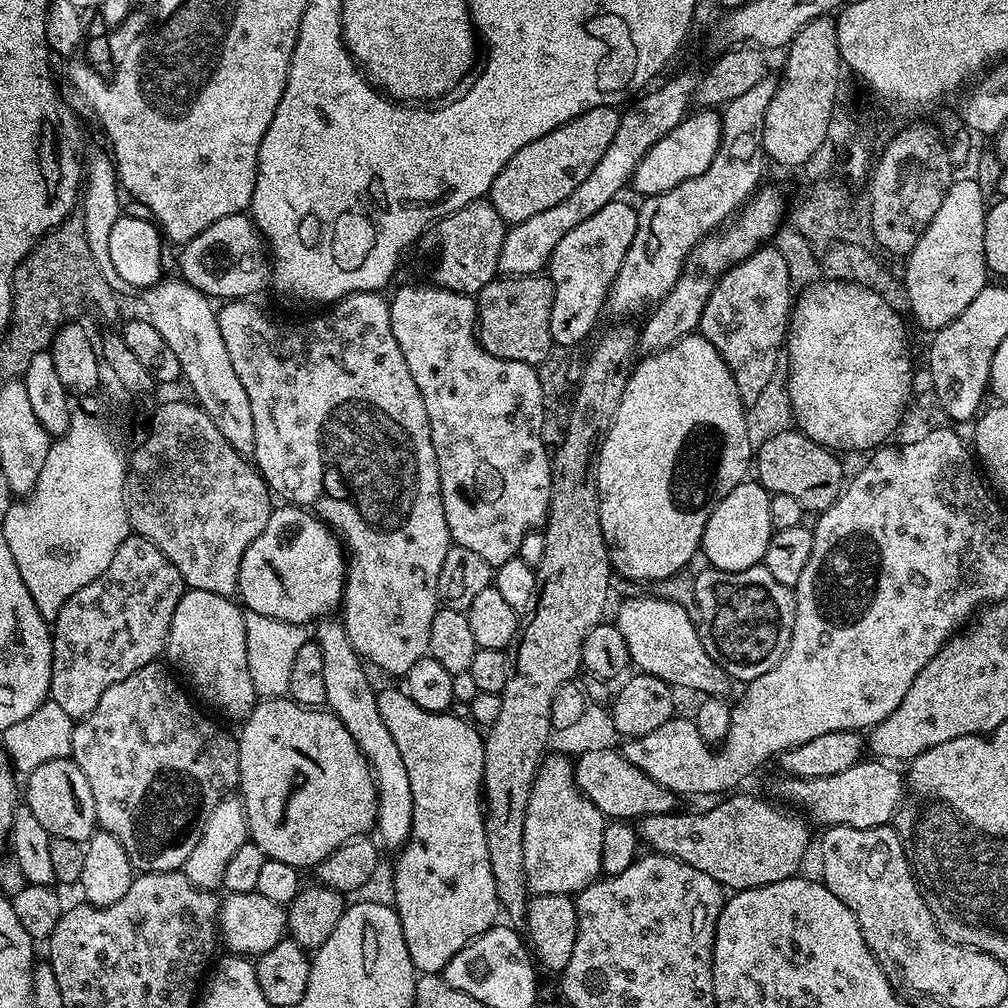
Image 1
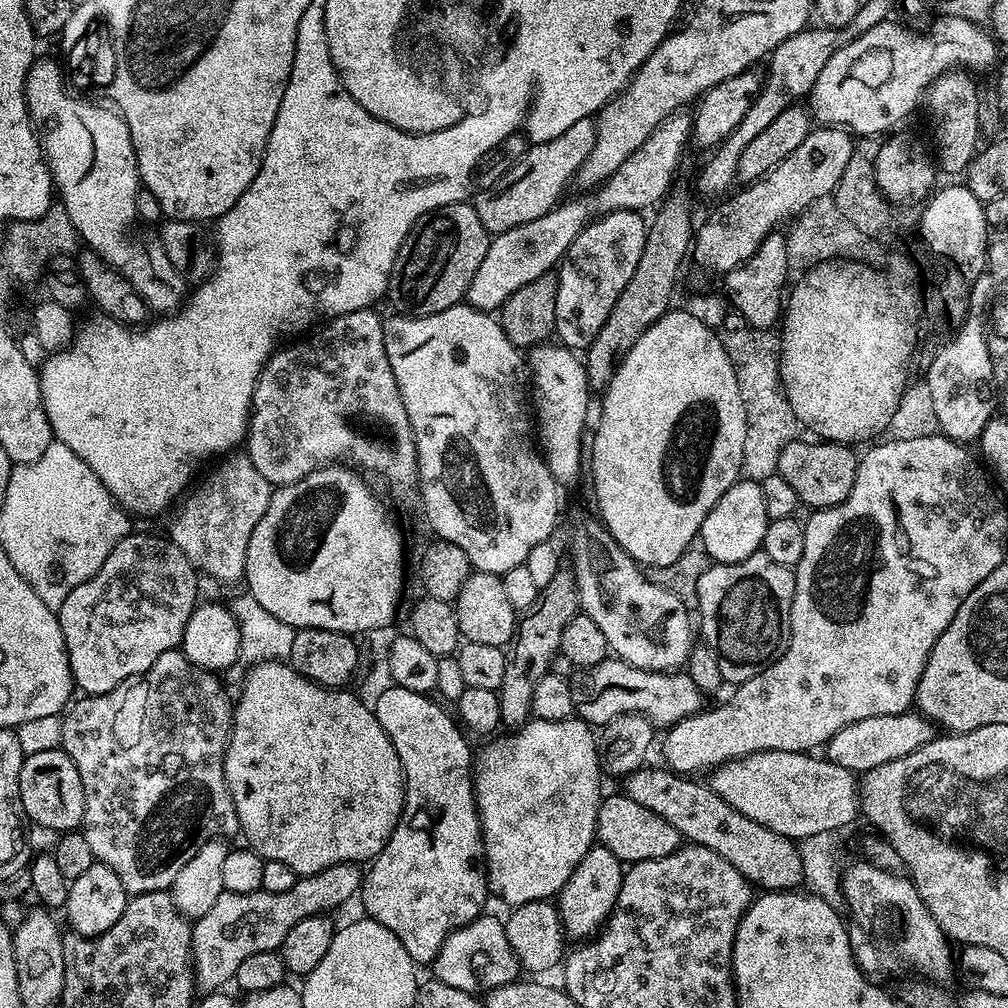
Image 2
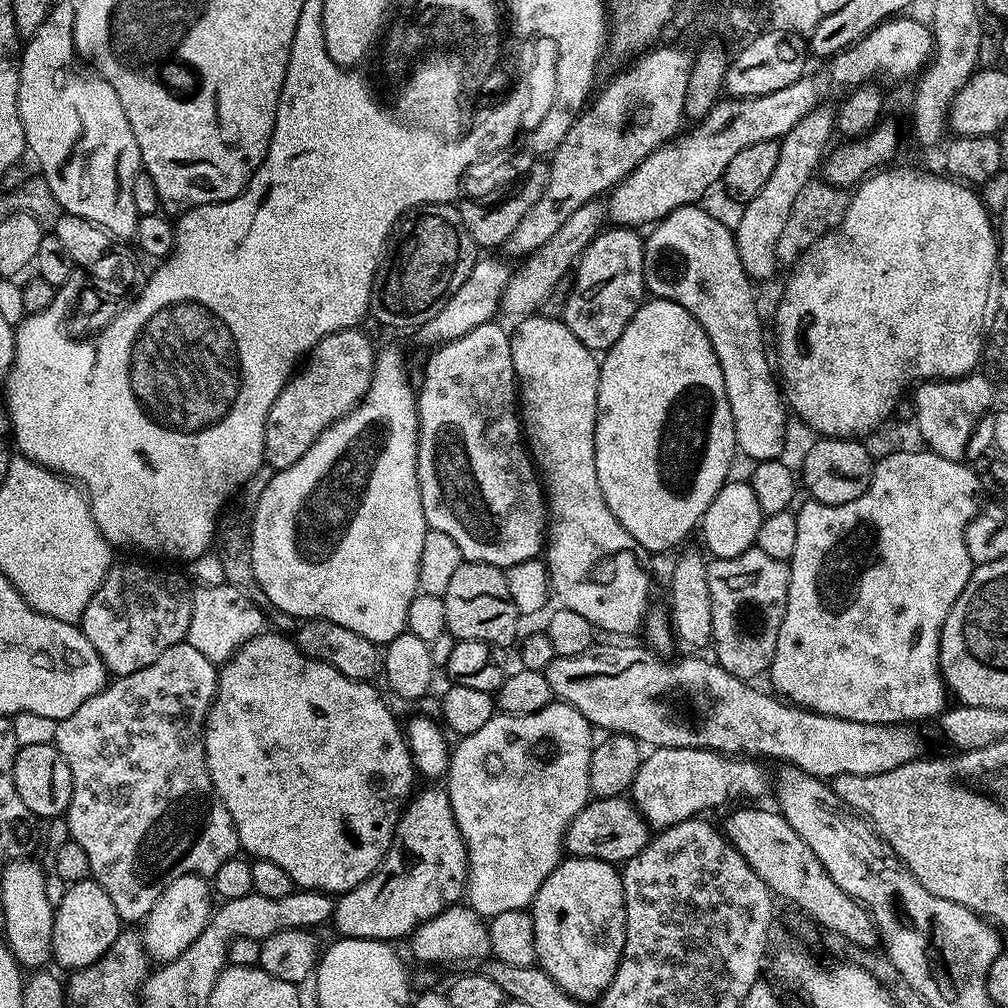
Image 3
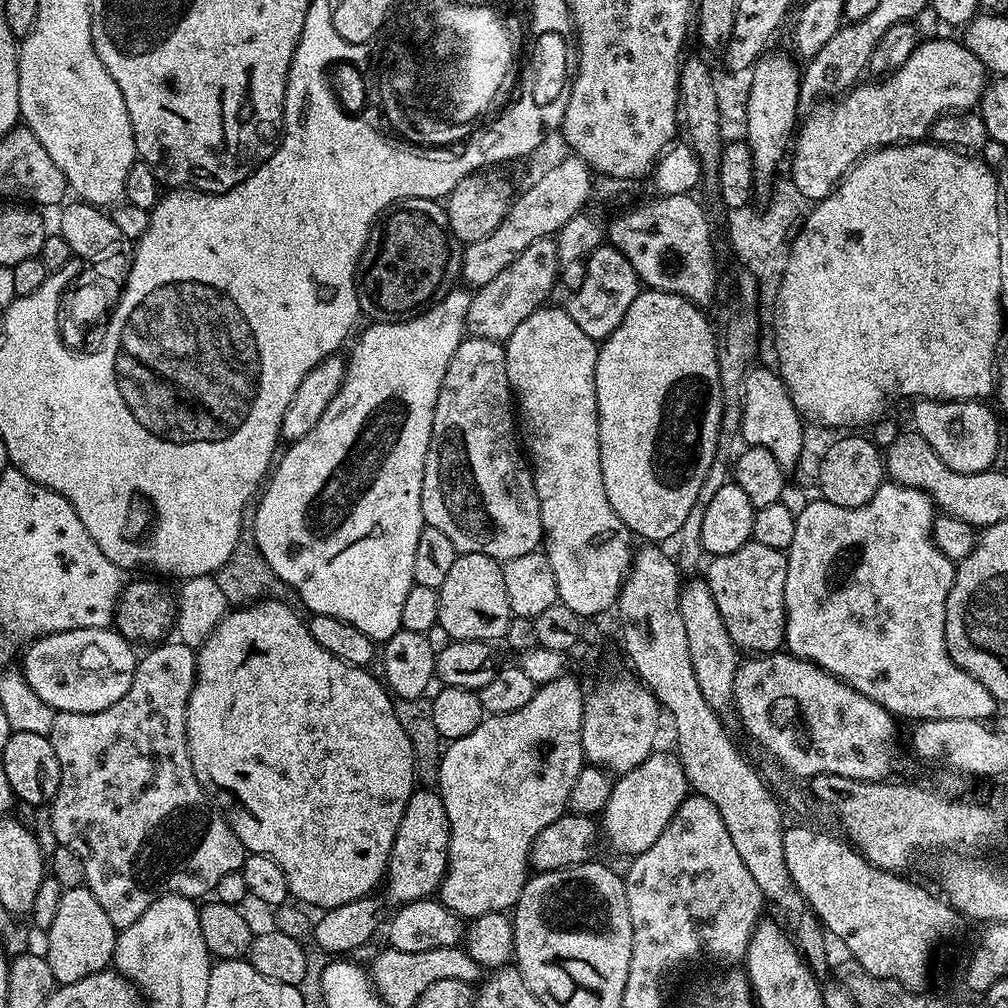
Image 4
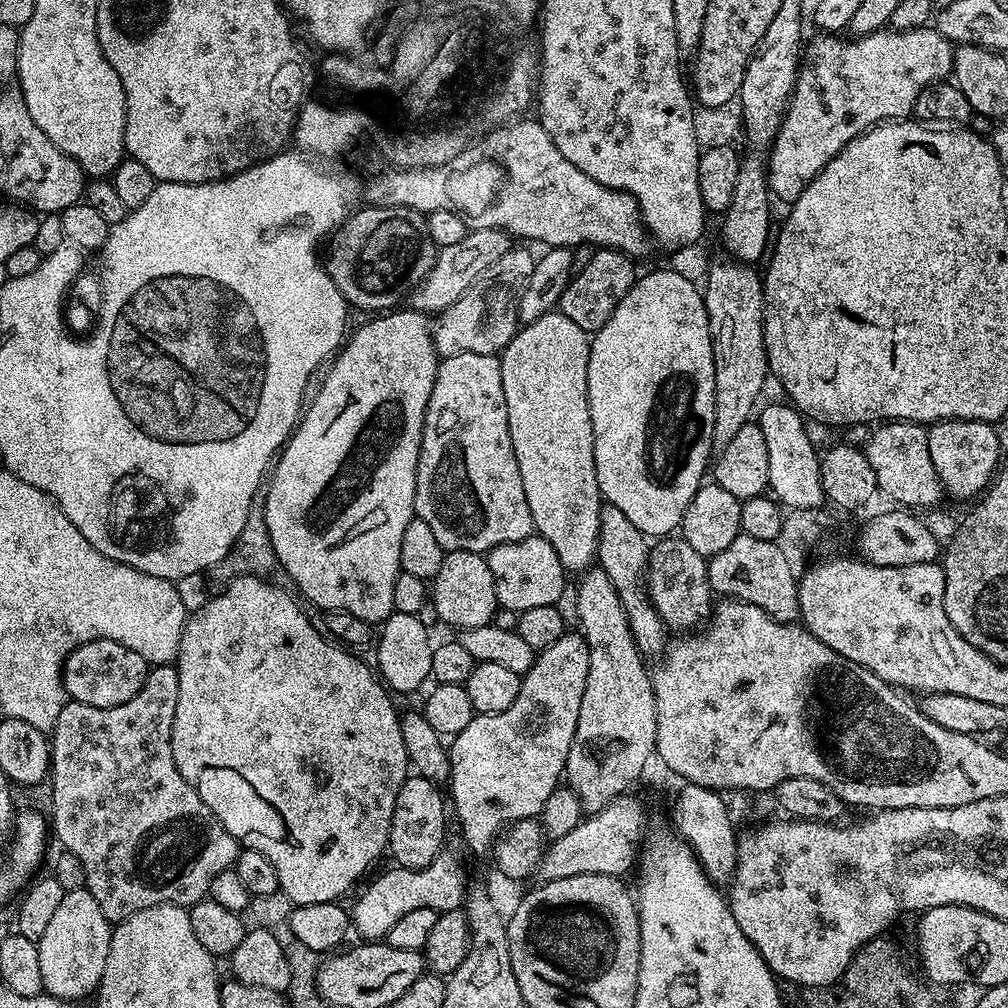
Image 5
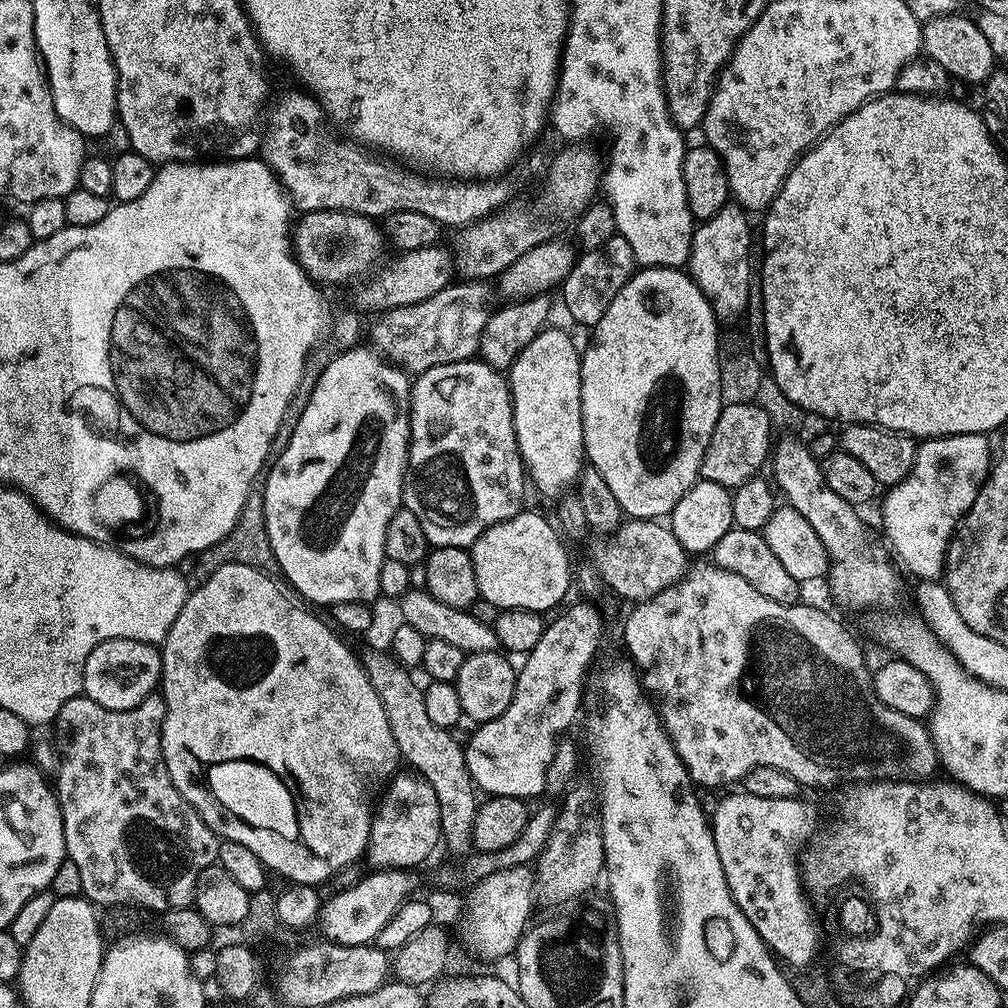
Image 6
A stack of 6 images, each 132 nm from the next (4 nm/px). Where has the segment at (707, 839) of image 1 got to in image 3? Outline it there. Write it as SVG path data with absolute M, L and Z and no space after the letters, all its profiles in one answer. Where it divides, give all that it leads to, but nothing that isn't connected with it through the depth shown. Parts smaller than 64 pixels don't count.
M601 796L589 799L573 818L564 835L564 847L569 857L594 858L607 864L623 865L648 845L650 825L636 809L631 799L624 796Z

